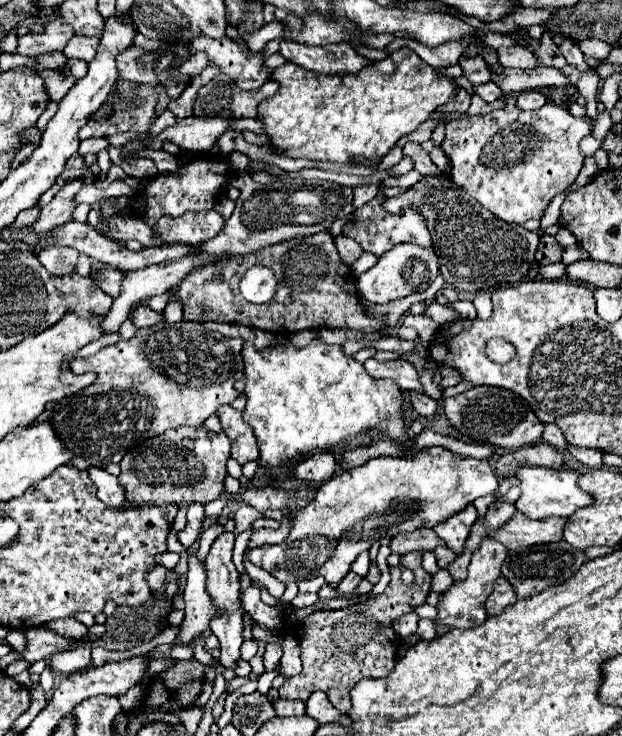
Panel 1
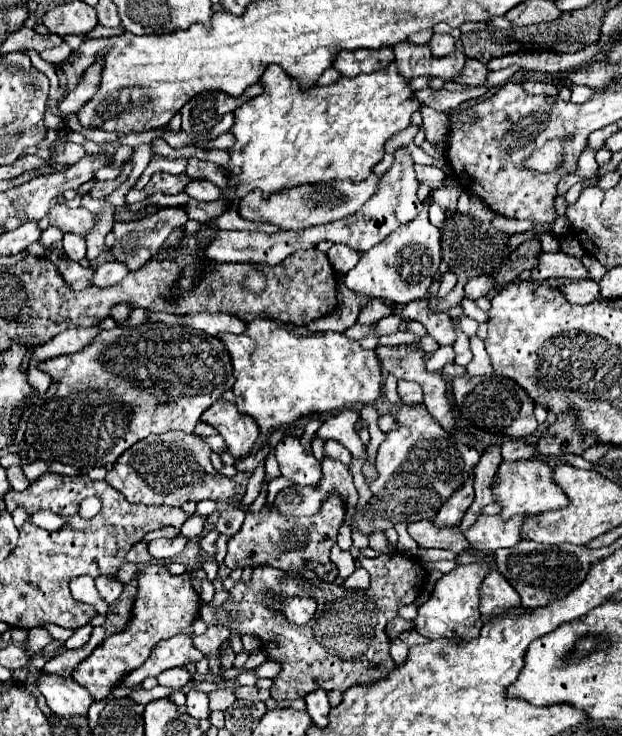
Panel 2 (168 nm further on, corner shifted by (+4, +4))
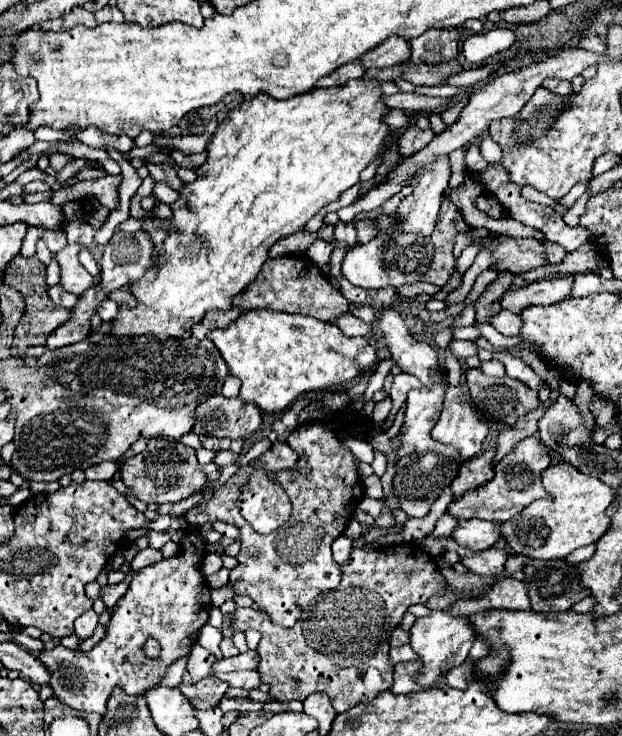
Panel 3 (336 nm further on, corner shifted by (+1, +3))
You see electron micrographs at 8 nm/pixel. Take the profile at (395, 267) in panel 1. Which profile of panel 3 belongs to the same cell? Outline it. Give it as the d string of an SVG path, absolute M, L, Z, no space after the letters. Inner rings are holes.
M437 157L437 161L425 165L425 169L421 169L421 173L417 173L417 177L411 181L413 193L401 199L397 207L397 221L393 221L389 233L381 233L381 237L373 237L369 243L357 243L353 249L349 249L341 261L341 275L351 285L363 289L381 289L385 285L399 287L403 283L419 281L433 259L431 231L437 221L441 197L449 185L449 177L449 157Z

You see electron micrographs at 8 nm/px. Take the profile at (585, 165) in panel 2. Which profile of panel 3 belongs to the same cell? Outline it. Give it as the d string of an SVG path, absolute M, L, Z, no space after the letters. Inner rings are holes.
M579 183L579 185L575 185L565 197L561 197L561 201L559 201L559 205L563 207L563 209L569 209L583 193L585 193L585 189L587 189L587 183Z

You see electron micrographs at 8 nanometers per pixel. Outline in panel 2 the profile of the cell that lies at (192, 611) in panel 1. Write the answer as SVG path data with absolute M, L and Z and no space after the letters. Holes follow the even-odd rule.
M178 634L178 636L172 636L170 640L160 640L154 646L154 652L146 660L146 664L142 664L142 668L136 668L134 672L130 672L130 676L126 676L126 680L122 680L122 684L118 684L116 688L118 690L134 688L148 676L158 676L162 670L168 670L174 666L184 666L188 662L198 662L202 656L204 654L194 648L192 636Z

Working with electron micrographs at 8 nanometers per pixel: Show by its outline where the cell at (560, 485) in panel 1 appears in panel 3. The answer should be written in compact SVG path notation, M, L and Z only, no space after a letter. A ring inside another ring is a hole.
M535 435L525 437L523 441L519 441L515 445L515 449L509 455L505 455L497 463L493 481L489 481L487 485L481 485L473 493L465 493L457 501L449 503L445 513L455 517L455 519L477 517L477 519L485 519L485 521L493 521L493 523L495 521L503 523L509 517L521 513L535 499L549 499L549 493L541 485L541 473L551 465L551 455L547 451L549 449L545 449L545 445L541 445L539 437L535 437Z

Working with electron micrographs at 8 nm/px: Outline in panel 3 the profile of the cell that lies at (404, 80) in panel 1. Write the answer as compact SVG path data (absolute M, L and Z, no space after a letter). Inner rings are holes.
M351 79L343 87L315 89L311 93L303 93L303 95L297 95L297 97L291 97L291 99L285 99L285 101L275 101L271 97L257 95L257 97L249 99L247 103L243 103L243 107L229 111L225 121L217 127L217 133L213 135L213 139L207 145L207 161L201 167L195 169L197 179L193 183L183 183L183 187L177 191L179 199L175 203L171 203L173 217L171 219L163 219L163 221L157 219L157 227L165 229L167 237L163 239L161 249L153 247L153 265L147 269L147 273L141 279L137 279L137 281L129 281L127 287L133 293L137 303L135 303L133 309L129 309L127 303L119 305L119 313L111 321L109 335L115 335L115 337L139 337L139 335L145 335L145 337L153 337L157 341L165 341L169 337L183 337L185 339L185 337L191 337L191 327L195 323L199 323L205 317L205 313L215 311L215 309L219 309L219 311L233 309L231 297L235 297L239 291L243 291L257 277L257 273L261 271L261 265L269 259L269 249L281 237L287 237L287 235L293 235L293 233L301 231L305 227L305 223L321 207L325 207L331 201L335 201L343 191L353 187L359 181L359 173L381 153L381 149L383 149L383 145L387 143L387 137L389 137L389 127L381 123L381 115L385 115L389 111L383 105L381 95L383 93L379 89L379 81L375 81L375 79L373 81Z

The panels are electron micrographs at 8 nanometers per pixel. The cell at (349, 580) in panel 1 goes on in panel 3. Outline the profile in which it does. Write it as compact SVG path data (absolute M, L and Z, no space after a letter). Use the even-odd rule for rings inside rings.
M339 535L335 541L333 541L333 557L339 565L343 565L347 559L349 559L349 553L353 549L353 541L347 537L347 535Z

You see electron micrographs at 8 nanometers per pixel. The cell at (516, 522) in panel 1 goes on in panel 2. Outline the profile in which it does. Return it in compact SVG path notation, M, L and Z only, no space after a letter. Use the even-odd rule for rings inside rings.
M500 514L496 516L482 516L476 520L472 528L466 530L466 540L474 550L498 550L498 548L512 548L522 540L522 524L530 516L514 516L510 520L502 520Z

